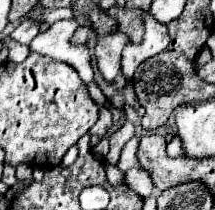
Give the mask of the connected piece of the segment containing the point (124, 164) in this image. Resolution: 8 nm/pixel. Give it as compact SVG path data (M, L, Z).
M136 137L130 139L130 141L122 147L122 151L120 151L118 169L120 169L122 173L126 173L130 167L140 167L140 163L138 163L138 159L136 159L136 147L132 147L132 141L136 141Z

